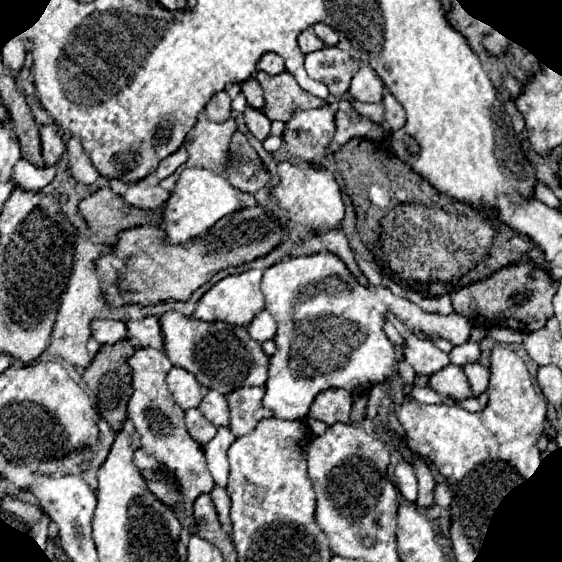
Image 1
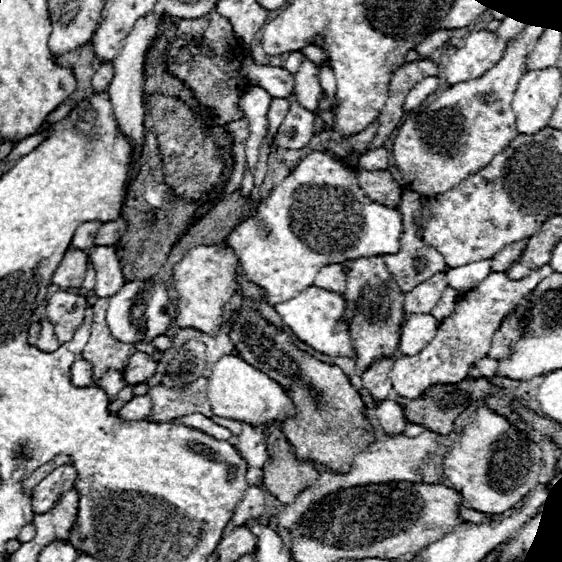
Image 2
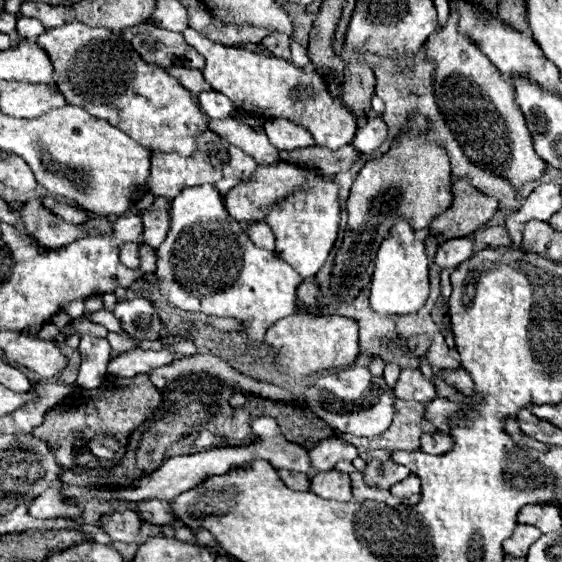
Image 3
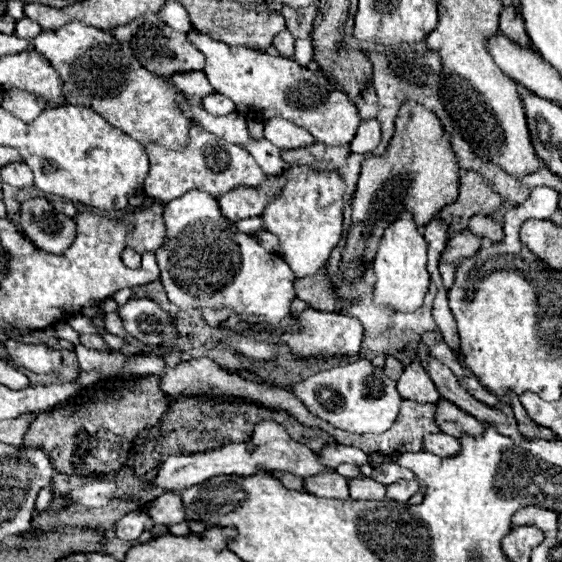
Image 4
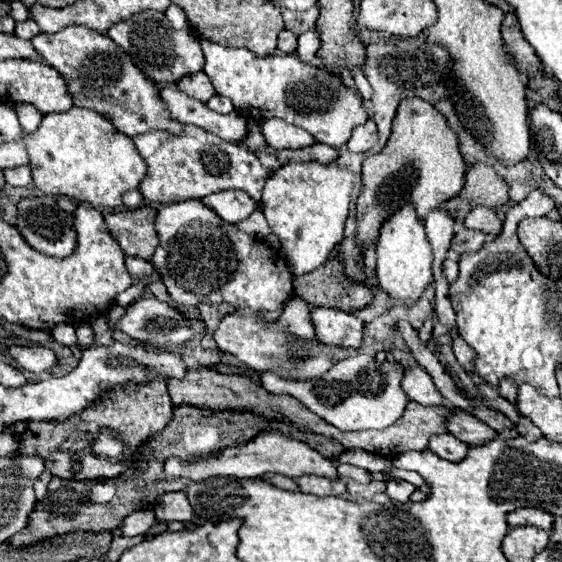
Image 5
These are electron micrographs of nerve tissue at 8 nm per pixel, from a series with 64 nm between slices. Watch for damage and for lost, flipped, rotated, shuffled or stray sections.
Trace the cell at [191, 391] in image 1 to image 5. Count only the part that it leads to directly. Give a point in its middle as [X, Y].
[281, 136]

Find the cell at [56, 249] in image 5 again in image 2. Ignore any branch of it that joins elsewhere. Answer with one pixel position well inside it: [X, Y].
[402, 79]

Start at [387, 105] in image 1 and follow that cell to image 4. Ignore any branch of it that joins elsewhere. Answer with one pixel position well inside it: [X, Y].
[291, 482]

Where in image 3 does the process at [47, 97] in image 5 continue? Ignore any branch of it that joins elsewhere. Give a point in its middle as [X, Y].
[28, 62]

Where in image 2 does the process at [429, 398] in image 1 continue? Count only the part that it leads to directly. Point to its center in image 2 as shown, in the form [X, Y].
[326, 80]

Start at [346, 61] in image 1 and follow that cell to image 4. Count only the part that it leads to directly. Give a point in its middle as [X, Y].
[388, 474]

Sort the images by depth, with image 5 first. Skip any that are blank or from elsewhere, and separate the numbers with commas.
5, 4, 3, 2, 1

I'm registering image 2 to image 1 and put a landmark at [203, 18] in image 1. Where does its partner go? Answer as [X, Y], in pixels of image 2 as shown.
[64, 450]

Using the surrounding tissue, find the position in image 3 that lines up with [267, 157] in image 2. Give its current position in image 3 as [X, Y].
[168, 334]

